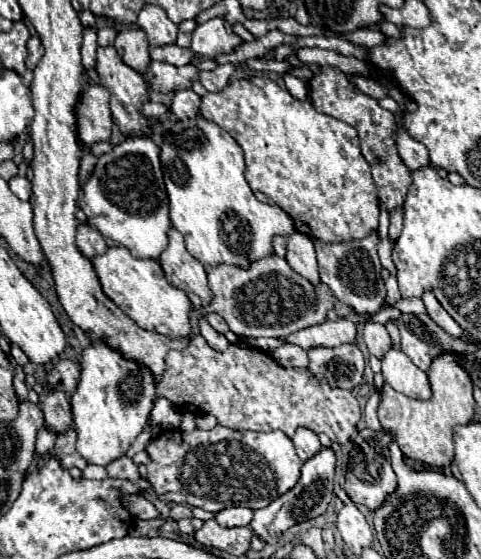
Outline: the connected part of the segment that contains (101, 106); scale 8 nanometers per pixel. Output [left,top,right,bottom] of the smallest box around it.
[77,85,111,149]

